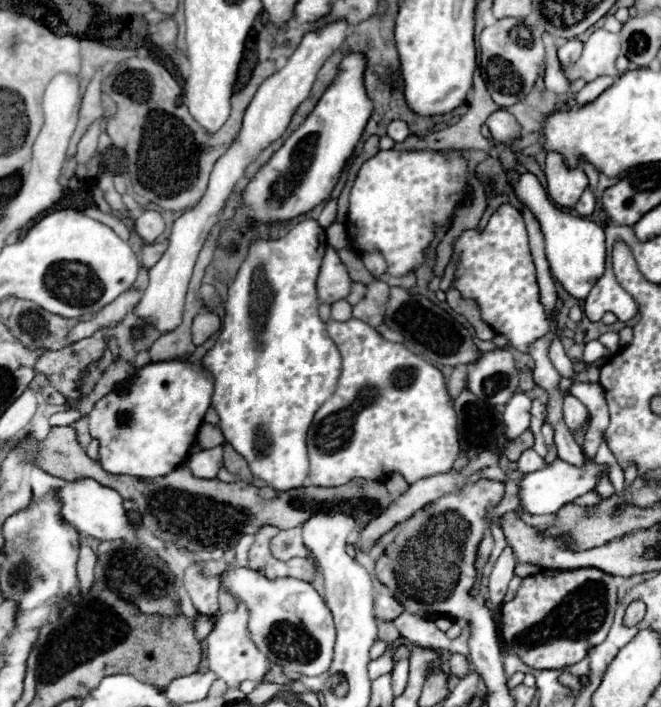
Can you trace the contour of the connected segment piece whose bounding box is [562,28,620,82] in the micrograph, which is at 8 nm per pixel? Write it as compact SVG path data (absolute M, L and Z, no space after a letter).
M600 28L584 44L584 52L576 62L576 66L572 66L572 70L568 68L562 68L562 70L568 82L574 82L578 78L584 78L586 82L590 82L602 74L618 76L618 70L614 66L618 54L620 54L620 34L612 34Z

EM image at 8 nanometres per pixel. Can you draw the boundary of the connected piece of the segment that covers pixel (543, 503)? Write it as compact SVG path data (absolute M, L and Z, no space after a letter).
M556 458L552 464L544 466L542 470L524 474L524 478L518 484L520 510L526 514L556 514L560 506L590 492L594 484L596 478L592 478L592 470L576 470L576 466L568 466L564 460Z

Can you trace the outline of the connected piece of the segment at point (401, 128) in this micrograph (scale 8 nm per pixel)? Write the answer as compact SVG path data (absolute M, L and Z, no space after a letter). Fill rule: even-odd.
M394 120L394 122L390 122L390 126L388 126L388 136L394 140L394 142L402 142L404 138L408 138L412 132L410 132L410 128L408 128L408 124L404 122L404 120Z

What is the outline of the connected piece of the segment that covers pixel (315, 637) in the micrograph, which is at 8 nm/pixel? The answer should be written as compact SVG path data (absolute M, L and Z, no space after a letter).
M240 566L230 574L222 574L222 584L248 606L248 628L252 630L256 646L268 660L304 676L322 676L328 672L334 658L336 630L332 612L312 584L296 578L268 580L262 572Z

